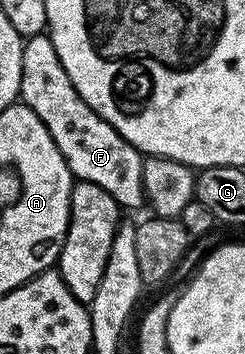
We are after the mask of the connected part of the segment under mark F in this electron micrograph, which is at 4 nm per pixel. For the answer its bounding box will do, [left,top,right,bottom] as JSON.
[19,35,146,209]

